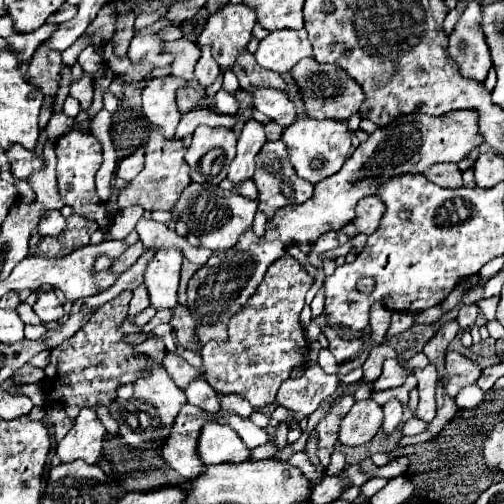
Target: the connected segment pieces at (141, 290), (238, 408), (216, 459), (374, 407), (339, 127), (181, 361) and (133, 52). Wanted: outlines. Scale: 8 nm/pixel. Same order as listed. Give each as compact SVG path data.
M140 285L140 287L134 291L134 295L132 295L132 301L130 301L130 313L136 315L136 313L140 313L140 311L146 309L146 307L148 307L148 293L146 293L146 287Z
M228 393L224 395L224 409L238 413L240 417L248 417L254 409L252 405L248 405L248 401L244 401L244 397L236 397L236 393Z
M208 421L200 431L196 453L206 465L242 463L250 457L250 449L242 443L238 433L228 425L220 425L216 421Z
M356 401L352 409L348 411L346 417L342 417L340 431L338 431L338 441L342 445L362 445L370 441L382 425L382 407L372 401Z
M300 117L298 121L294 121L288 129L284 129L282 133L282 141L288 149L292 167L296 169L296 173L300 177L304 177L306 181L310 181L312 185L320 183L322 179L338 173L348 157L350 151L350 139L352 133L346 127L344 121L336 121L336 119L310 119L310 117Z
M164 351L164 367L180 389L184 389L188 385L188 381L198 377L198 369L188 365L188 361L184 357L180 357L178 353L172 353L172 351Z
M140 31L134 35L128 47L128 59L132 63L148 61L154 67L166 67L172 63L172 55L168 57L168 53L162 53L160 49L162 41L158 39L156 33L158 31Z

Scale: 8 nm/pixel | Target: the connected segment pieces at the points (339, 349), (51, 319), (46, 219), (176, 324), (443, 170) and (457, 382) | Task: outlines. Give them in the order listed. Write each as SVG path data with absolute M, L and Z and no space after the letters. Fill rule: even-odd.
M322 327L322 333L326 335L326 339L330 341L330 351L332 355L336 357L338 363L344 363L348 357L354 357L360 349L362 349L362 341L360 339L354 339L354 341L344 341L340 339L330 327Z
M54 291L42 293L38 297L38 301L32 305L32 309L42 319L42 323L58 323L64 315L64 307L58 301L58 297L54 295Z
M48 211L48 213L44 213L44 217L40 219L40 225L36 229L38 229L40 237L56 237L62 233L64 227L66 227L66 221L60 215L60 211Z
M176 305L176 307L172 307L170 311L172 311L170 325L172 325L174 333L176 333L178 343L180 343L182 347L186 347L186 349L196 351L196 349L192 347L194 341L196 341L196 339L194 339L194 319L192 319L192 315L188 313L188 309L186 309L184 305Z
M436 163L424 173L424 177L440 187L462 187L462 173L456 163Z
M446 353L446 365L444 365L444 379L442 379L442 389L446 395L456 397L460 389L474 385L480 377L480 367L466 359L460 353Z

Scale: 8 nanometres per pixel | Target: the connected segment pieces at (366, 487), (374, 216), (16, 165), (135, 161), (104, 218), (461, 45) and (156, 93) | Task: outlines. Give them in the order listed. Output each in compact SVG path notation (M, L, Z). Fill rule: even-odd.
M374 477L374 479L366 481L366 483L360 487L360 497L366 497L366 499L370 499L374 493L378 493L378 491L380 491L380 485L382 485L384 481L388 481L388 479Z
M376 195L364 197L364 199L360 199L360 205L356 205L356 217L352 223L356 225L356 229L360 233L370 235L378 227L382 213L384 213L384 205Z
M12 145L12 149L6 149L6 157L12 165L12 173L18 179L28 179L28 175L42 167L42 157L36 157L34 151L28 151L20 145Z
M140 145L140 149L136 149L132 155L118 161L116 175L124 181L130 181L142 171L142 165L144 165L144 145Z
M70 129L56 141L56 155L58 155L58 167L56 167L58 193L60 193L60 199L64 201L64 205L70 205L76 215L88 217L88 219L96 221L100 227L108 227L110 225L108 211L106 211L104 203L98 199L96 189L94 189L94 175L96 175L98 167L102 165L102 147L100 147L98 139L92 137L90 133Z
M478 1L470 3L464 15L458 19L454 31L450 33L448 45L448 51L452 59L458 63L460 73L476 81L484 81L488 69L492 67L488 43L484 31L480 29L480 17L482 17L480 3Z
M158 77L150 79L150 83L142 91L142 113L148 121L164 131L164 137L172 139L182 117L176 103L176 89L182 87L184 81L176 77Z

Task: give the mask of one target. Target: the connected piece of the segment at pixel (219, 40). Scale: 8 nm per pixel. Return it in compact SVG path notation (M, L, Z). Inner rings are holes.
M228 3L216 13L212 13L200 33L196 45L206 47L210 41L212 57L224 69L230 69L242 49L246 49L252 27L256 23L256 13L244 3Z

